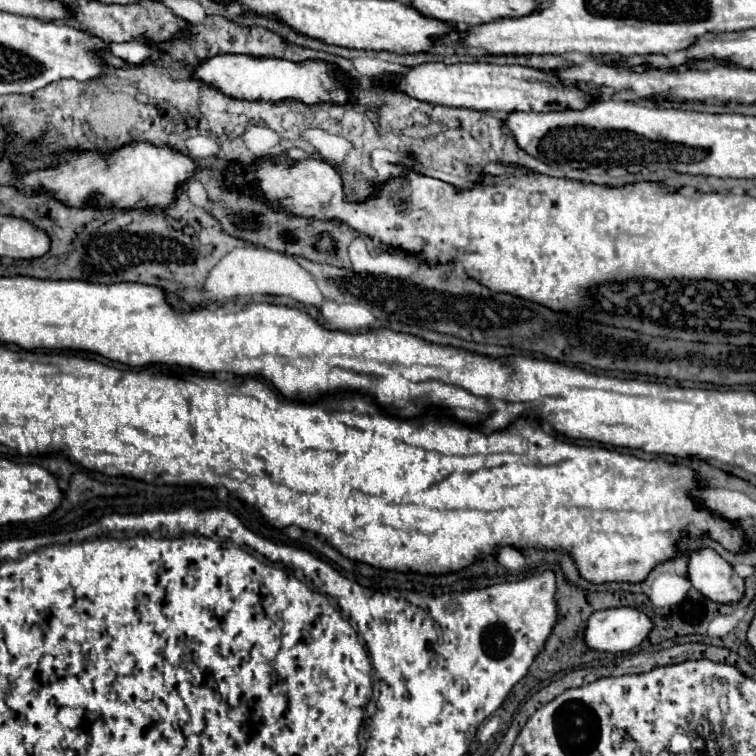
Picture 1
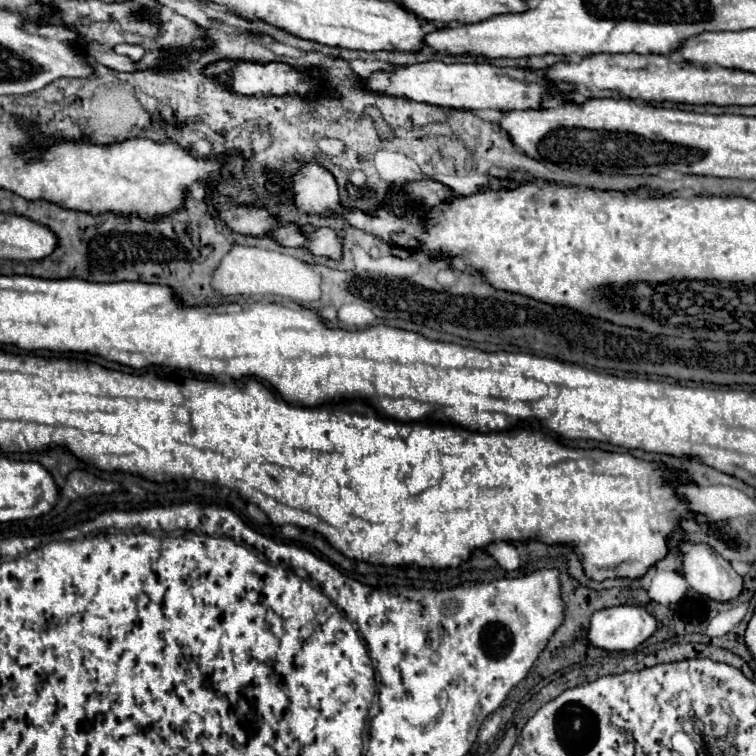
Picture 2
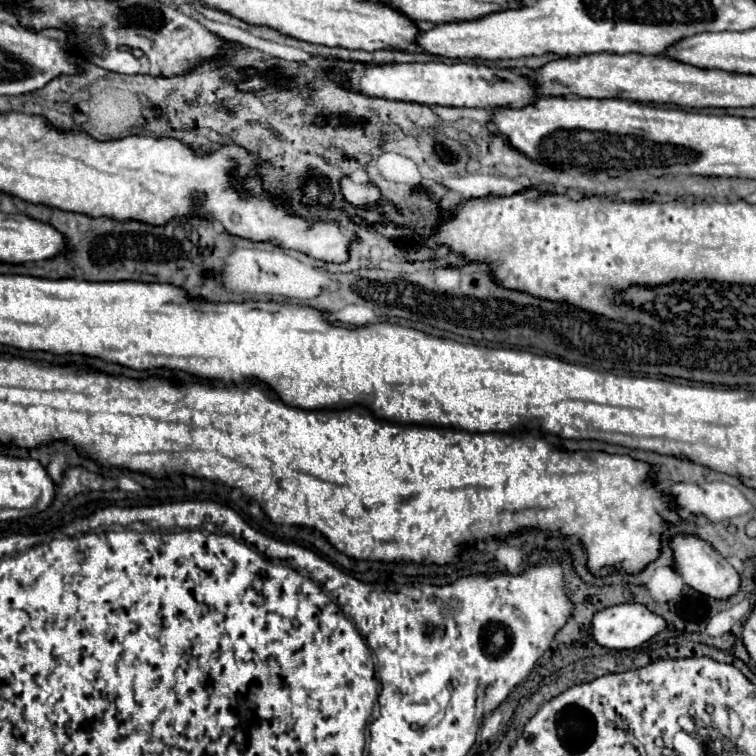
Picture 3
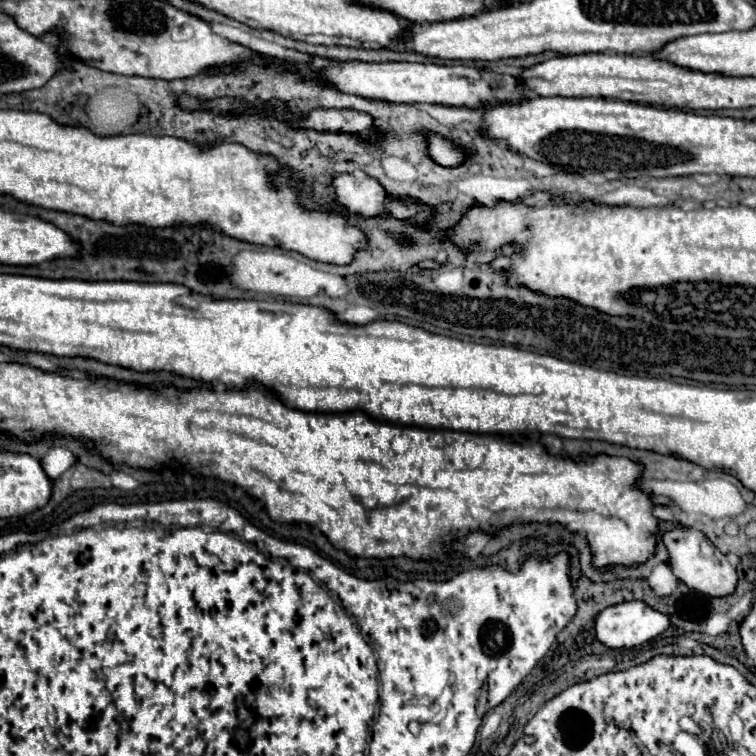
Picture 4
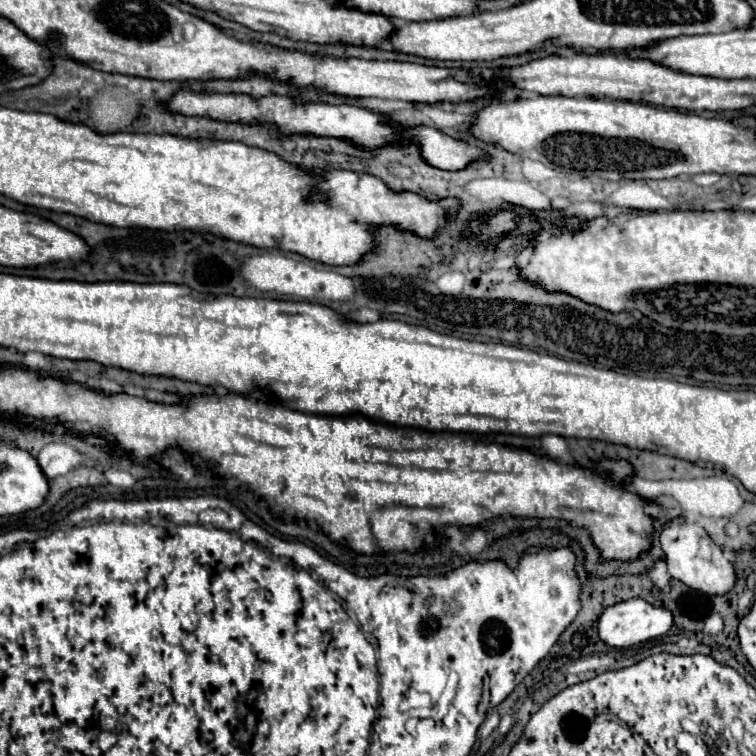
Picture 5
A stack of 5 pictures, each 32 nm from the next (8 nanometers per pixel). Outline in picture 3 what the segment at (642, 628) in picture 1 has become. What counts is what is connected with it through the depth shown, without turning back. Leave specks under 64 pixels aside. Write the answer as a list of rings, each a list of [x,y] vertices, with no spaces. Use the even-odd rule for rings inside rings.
[[[642,604],[610,606],[594,614],[592,638],[608,650],[632,650],[656,636],[666,622]]]

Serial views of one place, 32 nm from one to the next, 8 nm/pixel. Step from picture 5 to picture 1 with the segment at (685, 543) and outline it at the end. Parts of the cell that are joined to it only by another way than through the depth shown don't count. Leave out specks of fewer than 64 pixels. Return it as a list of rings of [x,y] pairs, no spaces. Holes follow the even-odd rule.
[[[702,548],[690,554],[688,580],[692,586],[718,604],[734,604],[744,596],[744,580],[714,550]]]

